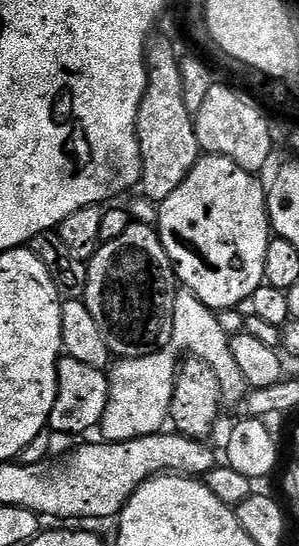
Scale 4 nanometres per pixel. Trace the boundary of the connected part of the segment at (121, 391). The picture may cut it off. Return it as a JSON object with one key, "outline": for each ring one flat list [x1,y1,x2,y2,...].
{"outline":[[185,287,175,293,175,338,169,347,141,358,119,358,109,368,109,402,105,406,101,432,108,441,132,440,145,434,164,431,171,415,175,378,181,358,191,357,209,362,221,378,223,399,228,405,238,405,249,389,237,358,233,358,231,337,221,330,218,315]]}

